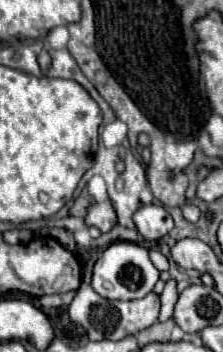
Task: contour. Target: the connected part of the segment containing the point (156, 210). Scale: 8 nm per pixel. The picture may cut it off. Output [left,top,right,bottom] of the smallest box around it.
[133,203,173,241]

